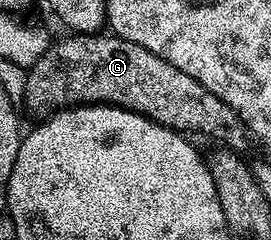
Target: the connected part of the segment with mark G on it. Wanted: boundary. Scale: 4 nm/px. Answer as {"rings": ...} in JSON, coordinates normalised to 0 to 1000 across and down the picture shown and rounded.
{"rings":[[[251,142],[240,167],[181,179],[170,225],[155,225],[155,242],[140,242],[140,258],[125,258],[118,279],[100,288],[89,333],[89,433],[111,463],[133,479],[133,492],[173,492],[196,467],[232,467],[240,450],[277,450],[299,433],[417,433],[424,450],[461,450],[483,467],[524,475],[539,492],[554,492],[568,508],[583,508],[616,533],[638,533],[668,558],[712,558],[708,550],[742,550],[753,567],[771,567],[782,583],[801,583],[801,604],[823,608],[830,621],[852,625],[875,642],[900,642],[923,604],[923,571],[915,533],[878,492],[878,475],[849,442],[834,442],[834,425],[819,425],[819,408],[804,408],[790,392],[775,392],[742,350],[701,308],[672,308],[672,292],[657,292],[657,275],[627,275],[627,258],[613,258],[598,242],[583,242],[568,225],[554,225],[554,208],[539,208],[524,192],[509,192],[476,167],[454,167],[446,150],[424,142]]]}

